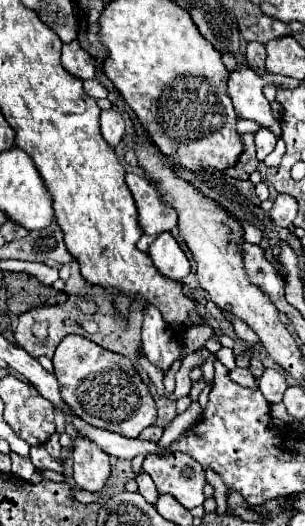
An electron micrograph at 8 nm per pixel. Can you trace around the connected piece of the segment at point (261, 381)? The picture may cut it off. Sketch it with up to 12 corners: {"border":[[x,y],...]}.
{"border":[[264,370],[256,382],[270,404],[282,402],[288,388],[278,370]]}

